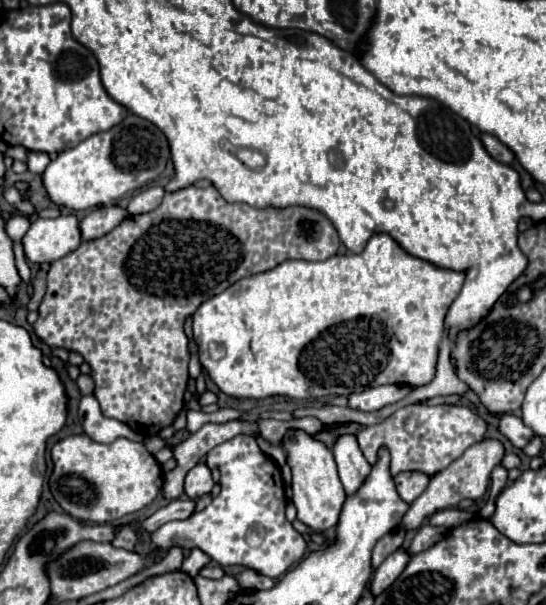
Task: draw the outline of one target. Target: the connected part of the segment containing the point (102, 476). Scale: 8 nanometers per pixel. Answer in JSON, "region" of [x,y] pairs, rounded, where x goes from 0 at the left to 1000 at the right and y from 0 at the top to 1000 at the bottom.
{"region":[[[156,717],[123,721],[93,744],[97,783],[90,807],[108,836],[148,863],[196,866],[273,836],[299,800],[295,767],[258,731],[214,724],[203,734],[181,734]]]}

